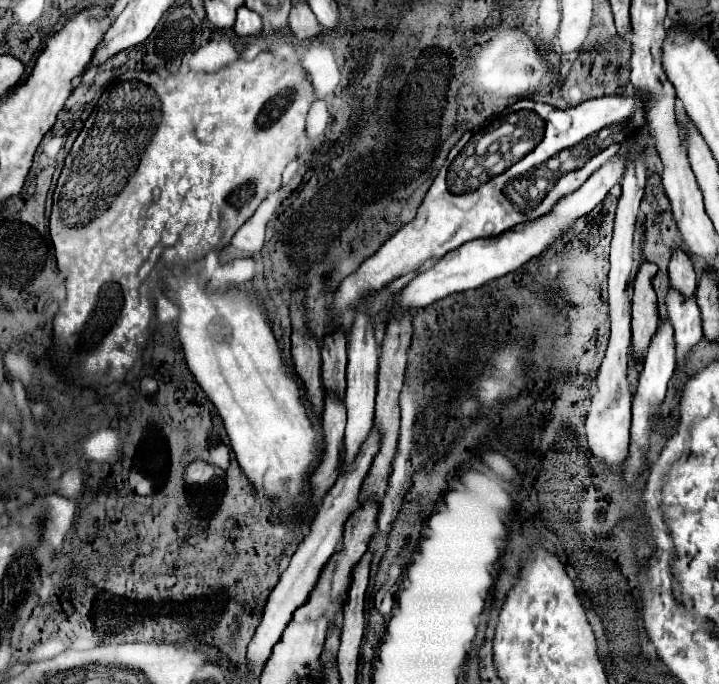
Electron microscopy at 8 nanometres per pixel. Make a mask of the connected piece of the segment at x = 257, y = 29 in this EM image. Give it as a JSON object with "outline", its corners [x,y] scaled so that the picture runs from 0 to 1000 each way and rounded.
{"outline":[[[332,10],[330,13],[330,31],[327,31],[324,42],[332,54],[360,51],[363,48],[363,25],[344,10]]]}

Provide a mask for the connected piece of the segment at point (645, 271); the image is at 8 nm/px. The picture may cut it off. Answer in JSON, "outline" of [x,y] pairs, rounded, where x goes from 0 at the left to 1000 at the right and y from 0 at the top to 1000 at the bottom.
{"outline":[[[892,382],[883,411],[880,411],[880,519],[889,525],[897,519],[914,478],[914,434],[905,417],[908,402],[914,399],[914,387],[903,382]]]}

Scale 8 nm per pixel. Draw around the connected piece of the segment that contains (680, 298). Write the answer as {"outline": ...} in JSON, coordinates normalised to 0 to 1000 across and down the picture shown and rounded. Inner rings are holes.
{"outline":[[[936,420],[928,428],[928,455],[930,469],[939,481],[939,501],[942,501],[942,528],[947,531],[953,519],[978,496],[975,484],[975,461],[967,434],[955,437],[953,431],[944,431]]]}

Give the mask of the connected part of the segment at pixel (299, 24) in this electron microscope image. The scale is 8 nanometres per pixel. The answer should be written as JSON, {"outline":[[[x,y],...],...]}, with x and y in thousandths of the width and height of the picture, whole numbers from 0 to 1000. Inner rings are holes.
{"outline":[[[424,4],[408,7],[405,22],[402,22],[402,42],[413,57],[433,57],[446,48],[444,31],[438,28],[430,7],[424,7]]]}

